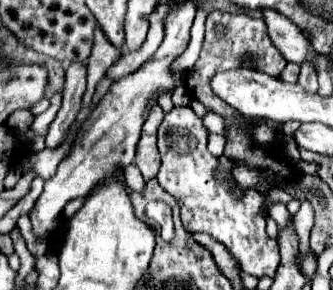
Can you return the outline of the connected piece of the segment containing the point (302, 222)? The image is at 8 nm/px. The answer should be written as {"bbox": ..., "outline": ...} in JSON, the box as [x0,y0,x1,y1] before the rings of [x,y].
{"bbox":[294,198,314,254],"outline":[[[306,198],[300,200],[300,210],[294,214],[294,224],[296,224],[298,238],[300,238],[300,254],[304,254],[304,252],[310,250],[308,236],[310,236],[312,224],[314,224],[314,210],[312,210],[312,204]]]}

